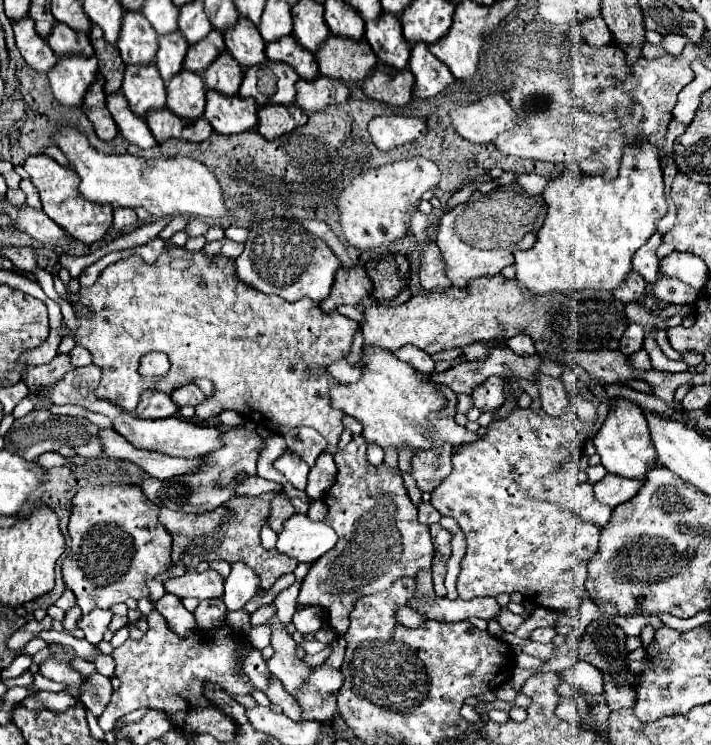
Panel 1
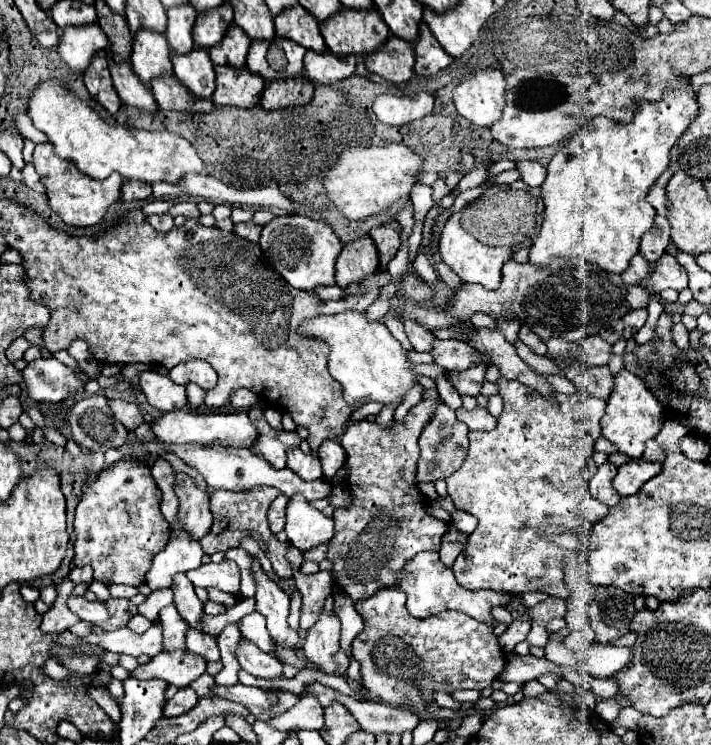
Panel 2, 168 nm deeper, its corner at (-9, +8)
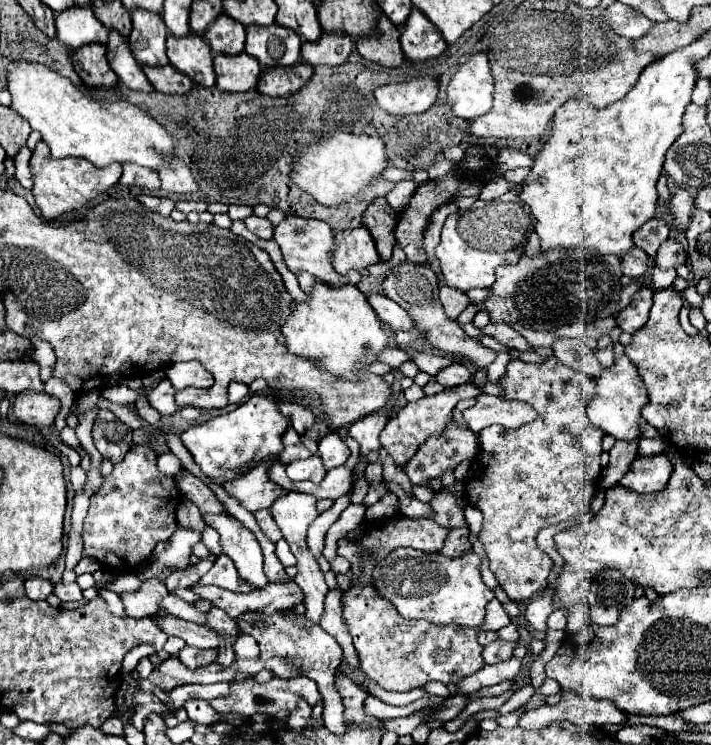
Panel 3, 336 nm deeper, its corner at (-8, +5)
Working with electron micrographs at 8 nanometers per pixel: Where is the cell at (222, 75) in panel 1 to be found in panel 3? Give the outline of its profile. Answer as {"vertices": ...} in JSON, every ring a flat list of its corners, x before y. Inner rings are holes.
{"vertices":[[220,15,204,35,216,55,240,55,244,51,246,29,228,15]]}

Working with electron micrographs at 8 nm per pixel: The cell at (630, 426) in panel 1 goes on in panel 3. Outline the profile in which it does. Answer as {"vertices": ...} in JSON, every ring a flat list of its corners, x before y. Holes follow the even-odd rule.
{"vertices":[[626,355,616,357,614,361,616,363,608,369,602,369,602,375,596,379,596,395,588,403,588,417,594,423,594,427,602,429,606,435,612,435,618,441,638,441,642,437,640,419,642,407,648,403,648,391,636,367,630,363]]}

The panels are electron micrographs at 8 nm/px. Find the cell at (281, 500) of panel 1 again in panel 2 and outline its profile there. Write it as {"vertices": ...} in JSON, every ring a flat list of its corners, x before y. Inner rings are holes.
{"vertices":[[277,496,275,500,273,500,273,504,271,504,271,508,269,508,269,516,267,516,267,520,269,520,269,530,273,530,275,534,277,532,281,532,283,530,283,526,285,526,285,506,287,506,287,496]]}

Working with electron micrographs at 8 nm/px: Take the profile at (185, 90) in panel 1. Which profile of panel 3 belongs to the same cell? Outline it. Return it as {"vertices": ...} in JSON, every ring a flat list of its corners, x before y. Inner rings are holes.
{"vertices":[[188,35,184,39,168,37,168,59,176,71,194,79,200,87,214,87,216,75,212,69,212,49,204,41,204,37]]}

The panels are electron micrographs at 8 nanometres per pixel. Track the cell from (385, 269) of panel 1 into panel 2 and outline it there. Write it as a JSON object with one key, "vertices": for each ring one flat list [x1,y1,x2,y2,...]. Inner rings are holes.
{"vertices":[[395,220,371,228,369,236,373,238,373,242,379,250,379,268,385,268,387,262,397,254,397,250,399,250,399,230,401,230,401,226]]}

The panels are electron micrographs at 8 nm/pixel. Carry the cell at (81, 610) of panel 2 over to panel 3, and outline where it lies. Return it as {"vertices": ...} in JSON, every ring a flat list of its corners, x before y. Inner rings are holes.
{"vertices":[[56,583,54,585,54,593,62,599,62,601,82,601,82,589,76,583]]}

